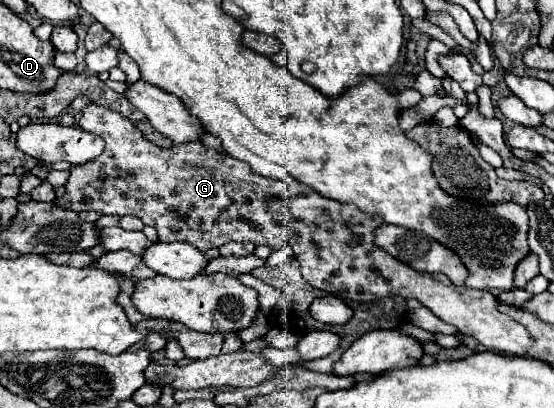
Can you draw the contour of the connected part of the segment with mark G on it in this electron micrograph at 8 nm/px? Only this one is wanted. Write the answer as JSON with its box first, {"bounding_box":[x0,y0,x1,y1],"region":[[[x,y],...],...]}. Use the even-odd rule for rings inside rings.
{"bounding_box":[54,102,532,356],"region":[[[92,102],[92,104],[86,104],[86,106],[82,108],[78,126],[80,126],[82,130],[92,132],[92,134],[96,134],[96,136],[100,136],[100,138],[104,140],[104,154],[100,154],[100,158],[94,158],[92,162],[86,162],[86,166],[74,166],[74,168],[70,168],[70,178],[68,178],[68,182],[64,184],[66,190],[64,190],[62,196],[56,198],[54,206],[60,206],[60,208],[64,208],[64,210],[66,210],[66,208],[72,208],[74,212],[90,212],[90,210],[94,210],[94,212],[100,212],[100,214],[118,214],[118,216],[126,216],[126,214],[130,214],[130,216],[138,216],[146,226],[154,226],[154,228],[158,230],[158,238],[160,238],[160,242],[188,242],[188,244],[192,244],[194,248],[198,248],[200,252],[210,250],[210,248],[218,248],[218,246],[222,246],[222,244],[226,244],[226,242],[252,242],[252,244],[256,244],[256,246],[262,246],[262,244],[264,244],[264,246],[270,246],[272,250],[278,250],[278,248],[282,248],[284,244],[290,244],[290,246],[294,248],[294,254],[296,254],[300,266],[302,266],[302,276],[304,276],[304,280],[308,280],[314,288],[324,290],[324,292],[328,292],[328,294],[332,294],[332,296],[338,296],[338,298],[342,298],[342,300],[352,300],[352,302],[370,302],[370,300],[384,298],[384,296],[392,296],[392,294],[394,294],[394,296],[402,296],[402,298],[416,298],[416,300],[422,302],[426,308],[430,308],[440,320],[444,320],[444,322],[456,326],[456,330],[458,330],[460,334],[466,334],[466,336],[476,338],[480,344],[484,344],[484,346],[486,346],[488,350],[492,350],[492,352],[512,354],[512,356],[526,356],[528,350],[530,350],[530,346],[532,346],[532,338],[530,338],[528,330],[526,330],[520,322],[512,320],[510,316],[506,316],[506,314],[502,314],[502,312],[498,310],[498,300],[496,300],[494,294],[490,294],[490,292],[486,292],[486,290],[468,290],[466,286],[456,286],[456,284],[450,282],[450,278],[446,278],[446,274],[416,272],[416,270],[412,270],[410,266],[406,266],[406,264],[398,262],[396,258],[392,258],[392,256],[390,256],[388,252],[384,252],[382,248],[376,248],[376,246],[374,246],[374,230],[382,224],[378,216],[372,218],[372,216],[360,212],[356,206],[340,204],[340,202],[332,202],[330,198],[322,198],[318,192],[314,192],[312,188],[308,188],[308,186],[296,182],[296,180],[292,180],[292,182],[288,184],[288,182],[282,182],[282,180],[262,178],[262,176],[254,174],[246,162],[236,160],[236,158],[228,156],[226,152],[218,152],[218,150],[214,150],[214,148],[208,148],[208,146],[204,146],[202,142],[184,142],[184,146],[160,148],[160,146],[148,142],[148,140],[140,134],[140,130],[136,130],[136,126],[134,126],[128,118],[124,118],[122,114],[112,112],[112,110],[104,108],[104,106],[96,106],[94,102]]]}

